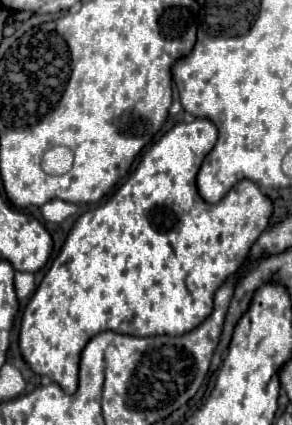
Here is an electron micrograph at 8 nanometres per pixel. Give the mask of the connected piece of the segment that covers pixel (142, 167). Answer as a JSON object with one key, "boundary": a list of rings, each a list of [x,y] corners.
{"boundary":[[[196,118],[194,122],[186,124],[176,124],[172,130],[168,130],[158,142],[154,142],[154,146],[142,154],[142,160],[138,164],[138,168],[130,174],[130,178],[116,190],[116,194],[102,206],[84,212],[74,228],[70,230],[58,258],[52,262],[48,274],[44,276],[44,280],[40,282],[40,286],[36,288],[34,296],[30,298],[24,316],[22,316],[22,330],[20,330],[20,350],[24,360],[28,362],[28,366],[36,372],[36,374],[44,374],[50,376],[56,384],[62,386],[62,390],[66,394],[74,394],[78,390],[78,368],[80,368],[80,354],[86,346],[86,342],[96,336],[98,332],[104,330],[114,330],[120,334],[130,334],[130,336],[160,336],[160,334],[168,334],[168,336],[180,336],[186,334],[190,330],[194,330],[196,326],[200,326],[212,312],[212,298],[214,292],[234,274],[238,274],[242,270],[242,266],[248,262],[248,254],[252,244],[258,240],[258,236],[268,228],[270,216],[272,216],[272,200],[260,192],[258,184],[252,180],[242,180],[237,183],[227,195],[218,202],[218,204],[208,204],[196,188],[196,174],[198,174],[198,166],[200,162],[206,158],[206,154],[214,148],[218,138],[218,130],[214,126],[214,122],[210,122],[208,118]]]}

